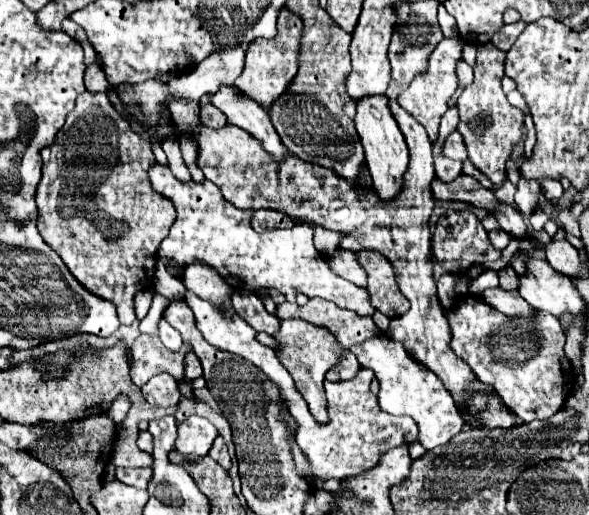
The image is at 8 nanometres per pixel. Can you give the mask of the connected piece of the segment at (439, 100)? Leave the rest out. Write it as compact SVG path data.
M453 37L453 39L443 39L433 55L429 57L427 69L413 79L413 83L403 91L398 97L398 103L405 111L409 111L429 133L431 143L437 141L437 131L439 131L439 121L443 113L447 111L447 103L457 89L457 77L455 77L455 63L461 59L461 49L463 49L463 39Z

